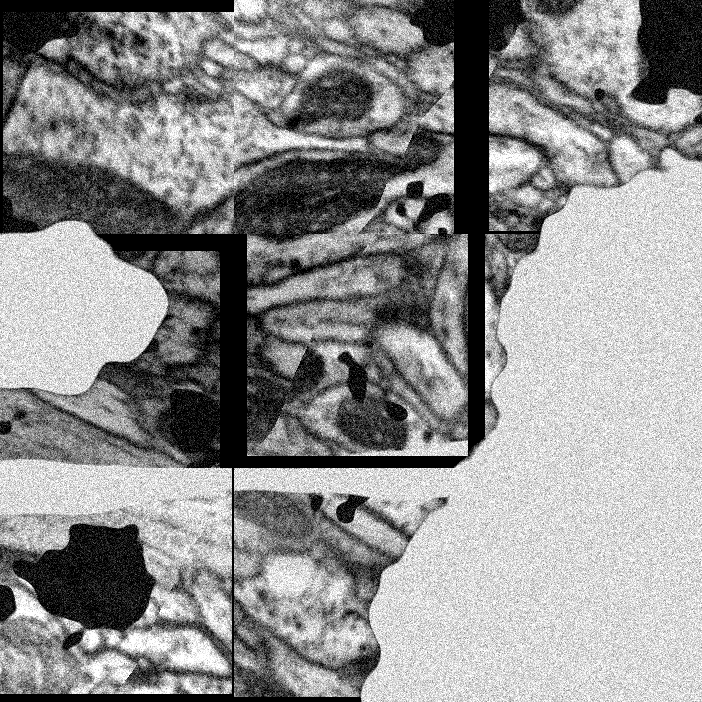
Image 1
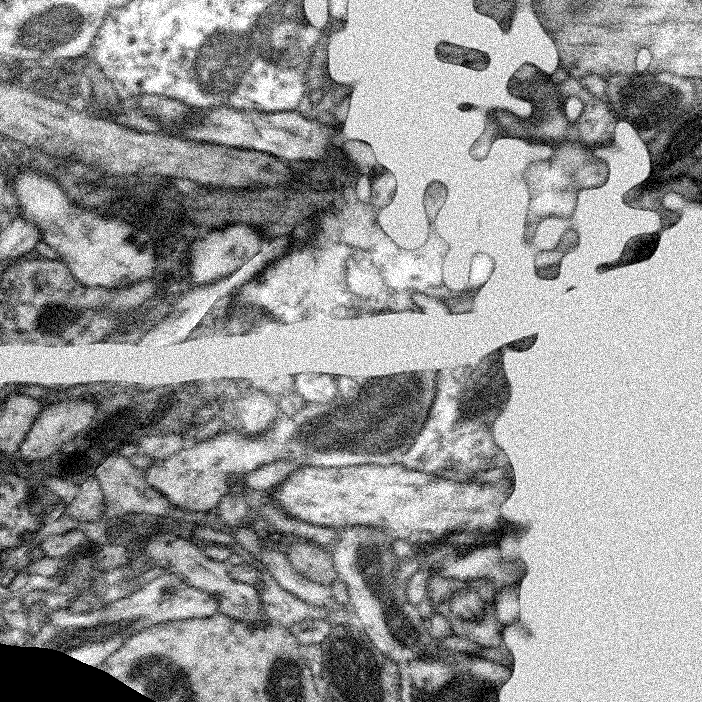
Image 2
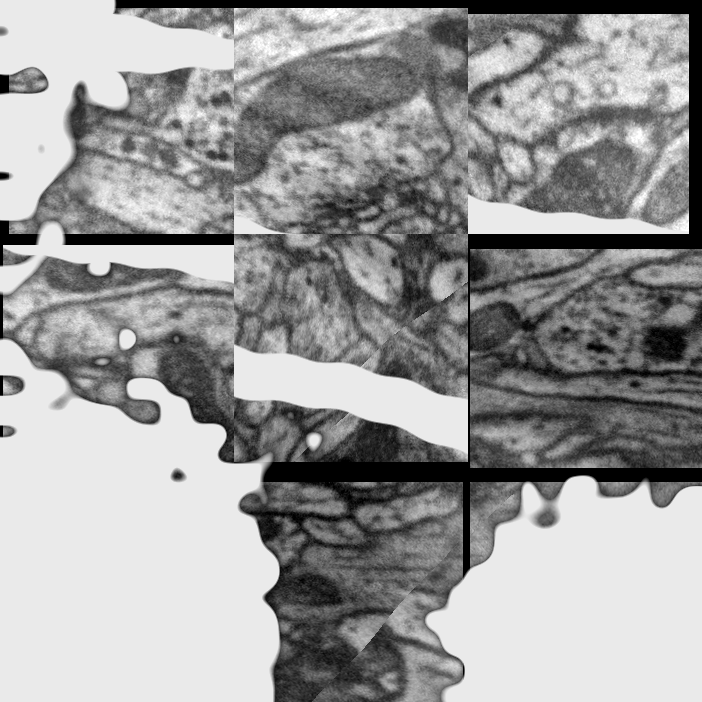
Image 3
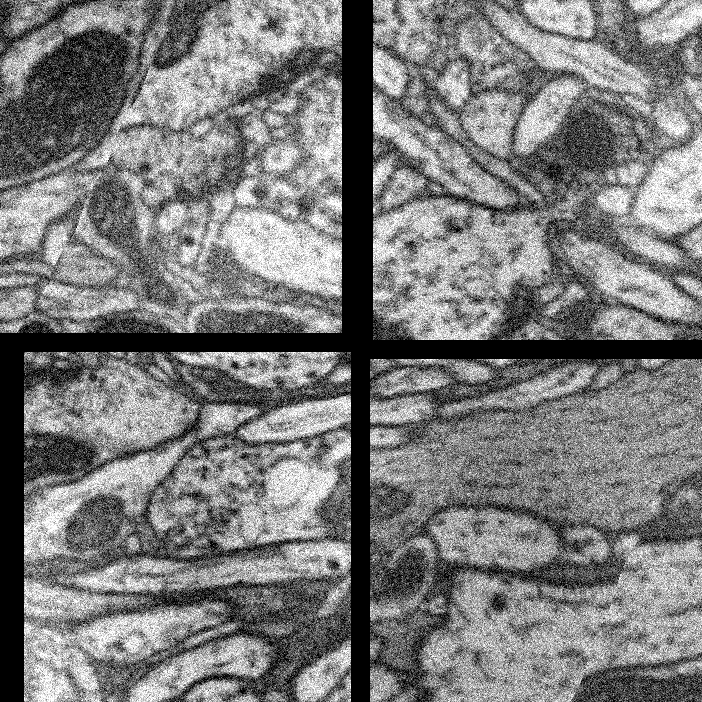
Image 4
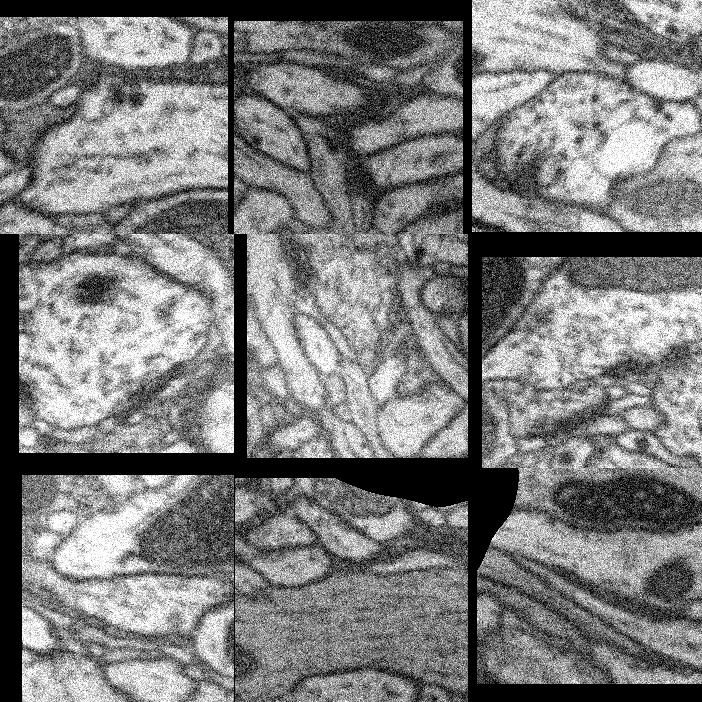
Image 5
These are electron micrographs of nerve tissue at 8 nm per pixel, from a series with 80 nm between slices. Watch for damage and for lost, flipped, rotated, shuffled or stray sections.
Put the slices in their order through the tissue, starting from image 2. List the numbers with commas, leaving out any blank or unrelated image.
2, 3, 4, 5, 1

